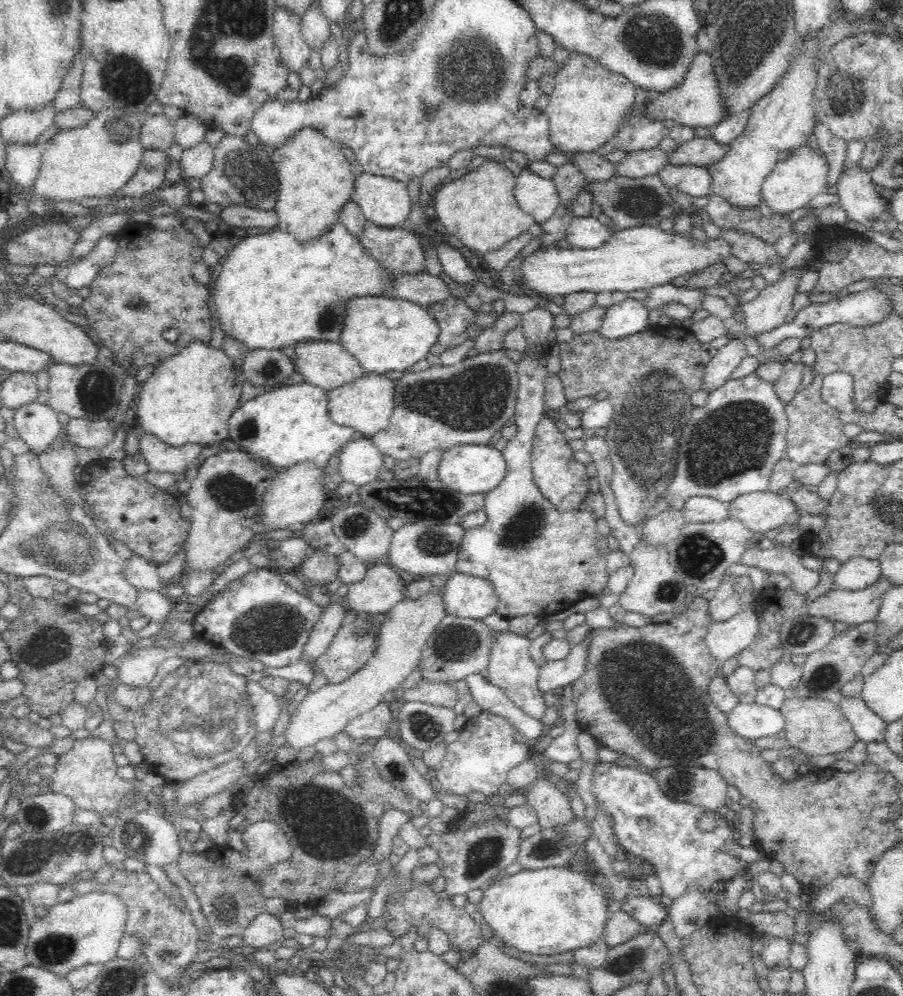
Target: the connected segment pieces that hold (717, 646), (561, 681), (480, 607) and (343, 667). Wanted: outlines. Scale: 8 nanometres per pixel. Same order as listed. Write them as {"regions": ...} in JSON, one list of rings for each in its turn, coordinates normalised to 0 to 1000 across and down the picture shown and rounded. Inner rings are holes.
{"regions":[[[[823,609],[811,620],[788,626],[781,641],[781,648],[798,667],[831,649],[837,639],[838,629],[837,615],[829,609]]],[[[653,632],[647,643],[632,649],[627,661],[608,665],[598,670],[596,683],[596,694],[600,696],[612,695],[616,691],[625,691],[638,685],[645,679],[651,659],[651,645],[653,645]]],[[[505,574],[489,593],[496,617],[534,622],[550,612],[551,597],[542,582]]],[[[383,615],[371,637],[370,643],[364,647],[363,653],[351,665],[351,669],[359,678],[359,681],[361,681],[361,687],[369,688],[381,685],[392,675],[396,675],[414,657],[417,649],[417,637],[419,634],[411,623]]]]}

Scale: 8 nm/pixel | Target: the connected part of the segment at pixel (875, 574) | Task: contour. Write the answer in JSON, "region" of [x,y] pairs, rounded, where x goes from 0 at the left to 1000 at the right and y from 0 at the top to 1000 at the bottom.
{"region":[[[941,560],[932,565],[930,572],[924,576],[924,590],[930,592],[955,592],[966,588],[976,579],[973,562],[961,560]]]}

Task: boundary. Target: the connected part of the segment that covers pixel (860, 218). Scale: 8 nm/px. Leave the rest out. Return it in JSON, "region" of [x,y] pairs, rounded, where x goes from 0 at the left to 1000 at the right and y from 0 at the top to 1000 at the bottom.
{"region":[[[948,163],[937,171],[932,169],[926,183],[928,205],[936,211],[939,220],[965,228],[982,207],[965,177],[951,164]]]}

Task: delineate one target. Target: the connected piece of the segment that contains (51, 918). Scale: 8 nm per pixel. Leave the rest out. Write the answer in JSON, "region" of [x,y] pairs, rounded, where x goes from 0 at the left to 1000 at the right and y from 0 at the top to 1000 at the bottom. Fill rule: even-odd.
{"region":[[[113,895],[84,899],[78,906],[54,912],[48,921],[34,923],[28,956],[30,966],[51,971],[69,982],[74,982],[74,978],[86,971],[114,969],[131,961],[140,923],[141,910],[128,899]]]}

